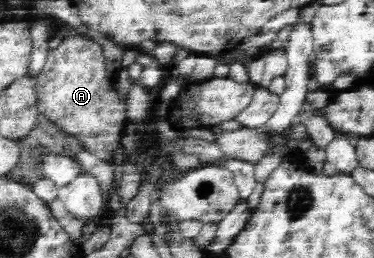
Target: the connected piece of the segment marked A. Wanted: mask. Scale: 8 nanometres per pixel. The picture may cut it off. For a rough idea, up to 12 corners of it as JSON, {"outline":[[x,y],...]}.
{"outline":[[69,29],[39,114],[113,163],[128,120],[100,44]]}

